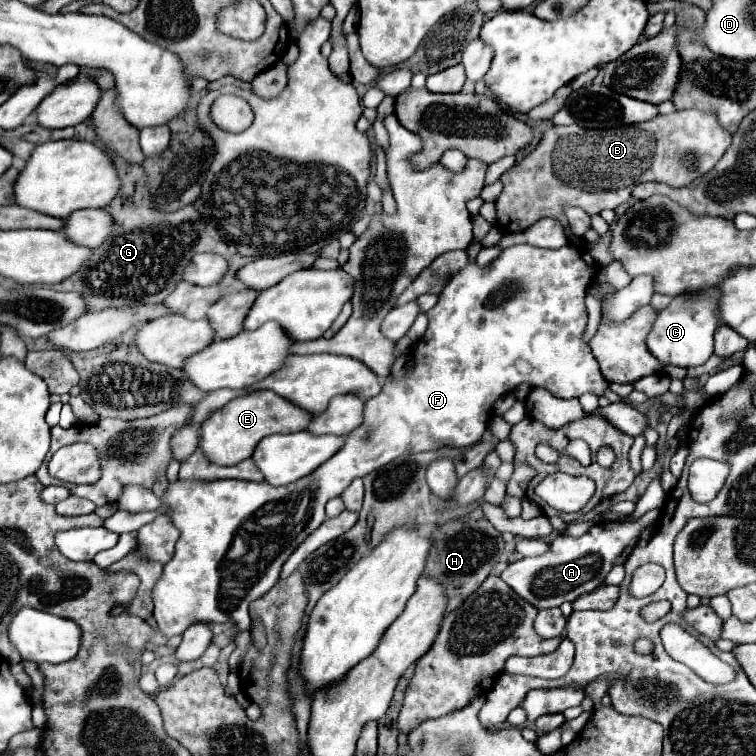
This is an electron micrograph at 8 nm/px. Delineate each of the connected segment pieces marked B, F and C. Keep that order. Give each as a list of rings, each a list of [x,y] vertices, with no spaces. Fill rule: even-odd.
[[[680,110],[658,116],[644,124],[614,130],[588,130],[580,124],[554,126],[532,154],[502,174],[504,190],[498,196],[496,224],[502,232],[522,232],[540,218],[556,218],[568,230],[562,214],[564,206],[578,206],[590,216],[604,208],[618,208],[632,198],[632,188],[640,182],[662,182],[682,188],[704,176],[722,158],[732,142],[732,134],[720,128],[712,112]]]
[[[530,244],[510,246],[500,252],[496,260],[488,266],[478,266],[474,262],[476,252],[470,252],[470,264],[462,268],[448,282],[440,294],[438,304],[426,312],[428,330],[416,342],[414,370],[406,378],[392,378],[382,386],[382,392],[366,400],[366,414],[362,426],[346,436],[346,444],[322,464],[310,476],[300,478],[296,484],[274,488],[266,482],[246,482],[246,480],[174,480],[168,490],[156,496],[150,488],[128,486],[124,488],[118,508],[128,512],[158,510],[168,506],[168,516],[180,530],[178,548],[174,558],[164,566],[160,580],[152,590],[154,618],[164,636],[182,634],[184,628],[196,622],[234,622],[236,634],[250,630],[249,606],[252,600],[266,594],[280,576],[282,564],[292,554],[298,544],[310,536],[324,522],[324,506],[330,498],[340,496],[354,478],[366,476],[372,470],[386,466],[404,454],[416,454],[424,450],[438,450],[444,446],[466,448],[476,444],[492,416],[492,404],[504,396],[504,392],[514,392],[520,382],[530,382],[534,388],[546,388],[556,398],[580,398],[586,392],[602,396],[608,382],[600,376],[600,368],[582,340],[588,312],[584,306],[586,288],[598,272],[598,262],[578,246],[566,244],[558,250],[536,248]],[[288,530],[294,530],[293,544],[286,544]],[[274,544],[280,544],[280,560],[266,560],[264,554],[272,552]]]
[[[704,288],[698,292],[686,292],[682,296],[676,296],[668,308],[664,308],[658,314],[658,320],[654,322],[654,328],[648,334],[648,348],[658,358],[662,366],[700,366],[704,364],[712,352],[714,352],[714,330],[720,324],[720,312],[718,312],[718,300],[720,290],[718,288]]]

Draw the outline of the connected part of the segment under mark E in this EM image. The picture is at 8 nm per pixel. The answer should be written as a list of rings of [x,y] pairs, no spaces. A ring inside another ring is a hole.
[[[248,392],[248,396],[238,396],[230,400],[220,412],[214,412],[200,428],[200,448],[210,462],[220,466],[232,466],[252,456],[256,444],[270,434],[288,434],[306,430],[312,422],[312,414],[296,404],[288,404],[282,396],[274,392]]]

